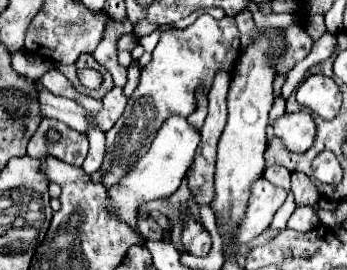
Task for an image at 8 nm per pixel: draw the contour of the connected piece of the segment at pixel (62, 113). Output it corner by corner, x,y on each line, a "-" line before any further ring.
36,82
34,86
38,92
38,102
40,102
40,110
42,110
44,118
56,118
56,120
62,120
64,124
68,124
70,128
74,128
78,132
86,132
88,112
80,104
74,104
68,98
46,92
44,86
40,86
40,82

